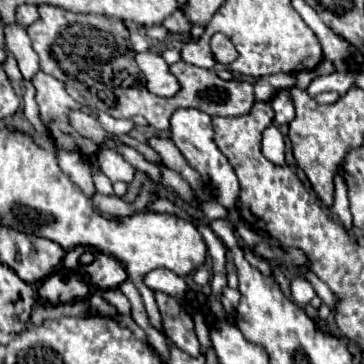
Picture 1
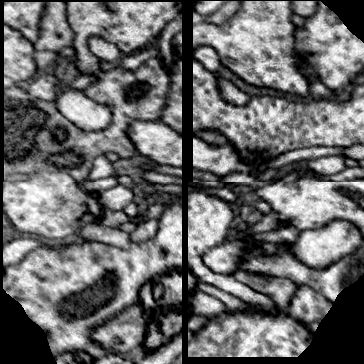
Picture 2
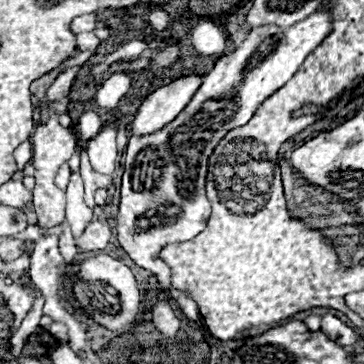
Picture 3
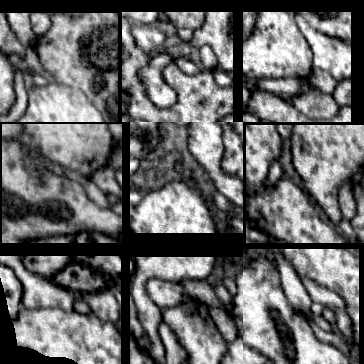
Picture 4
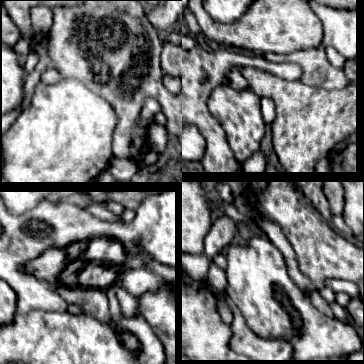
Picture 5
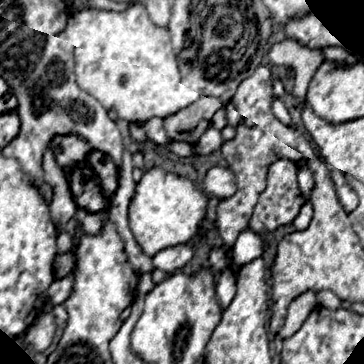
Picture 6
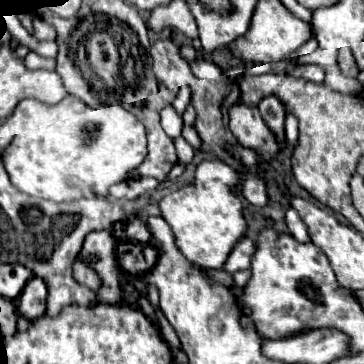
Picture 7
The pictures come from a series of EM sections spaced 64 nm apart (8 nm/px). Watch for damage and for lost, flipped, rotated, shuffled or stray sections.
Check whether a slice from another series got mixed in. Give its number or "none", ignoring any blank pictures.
3

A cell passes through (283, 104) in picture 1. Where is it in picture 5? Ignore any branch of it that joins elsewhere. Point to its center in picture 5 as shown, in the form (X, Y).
(268, 108)

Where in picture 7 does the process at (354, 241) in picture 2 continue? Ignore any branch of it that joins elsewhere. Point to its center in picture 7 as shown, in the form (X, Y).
(319, 348)

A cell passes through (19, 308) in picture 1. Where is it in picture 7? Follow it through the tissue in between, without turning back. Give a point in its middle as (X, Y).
(33, 299)

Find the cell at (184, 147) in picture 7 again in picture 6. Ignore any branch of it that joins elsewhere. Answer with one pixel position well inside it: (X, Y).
(211, 139)

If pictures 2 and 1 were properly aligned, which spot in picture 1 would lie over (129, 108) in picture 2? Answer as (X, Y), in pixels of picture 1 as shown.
(199, 99)

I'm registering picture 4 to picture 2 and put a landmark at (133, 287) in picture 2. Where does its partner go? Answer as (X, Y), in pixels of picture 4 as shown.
(74, 229)

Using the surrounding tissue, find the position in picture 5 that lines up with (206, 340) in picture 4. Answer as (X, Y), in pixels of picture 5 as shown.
(201, 322)

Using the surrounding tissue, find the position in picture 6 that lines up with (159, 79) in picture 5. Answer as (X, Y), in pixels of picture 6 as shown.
(227, 93)

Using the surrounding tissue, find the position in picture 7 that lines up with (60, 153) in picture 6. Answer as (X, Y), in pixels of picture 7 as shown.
(88, 263)

